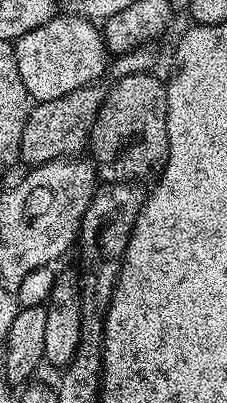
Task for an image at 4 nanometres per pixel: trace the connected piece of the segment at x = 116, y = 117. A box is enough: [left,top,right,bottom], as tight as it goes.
[89,72,169,183]

